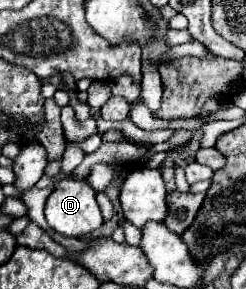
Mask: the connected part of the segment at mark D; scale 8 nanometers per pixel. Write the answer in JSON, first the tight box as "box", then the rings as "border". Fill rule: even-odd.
{"box":[44,178,104,238],"border":[[[60,178],[44,208],[50,228],[72,238],[90,236],[104,222],[94,196],[84,180]]]}

